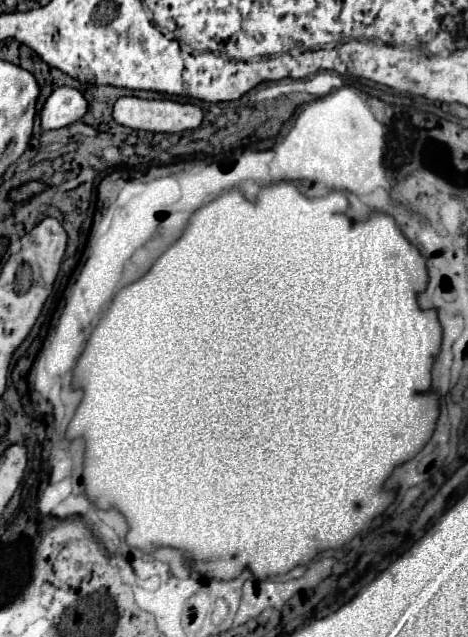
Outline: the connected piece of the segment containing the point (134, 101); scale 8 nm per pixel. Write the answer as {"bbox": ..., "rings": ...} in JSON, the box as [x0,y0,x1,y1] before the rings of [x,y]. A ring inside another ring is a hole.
{"bbox":[113,97,203,133],"rings":[[[121,97],[113,107],[113,119],[131,129],[153,133],[179,133],[197,129],[203,121],[203,111],[191,103],[177,103],[169,99],[149,101],[139,97]]]}

